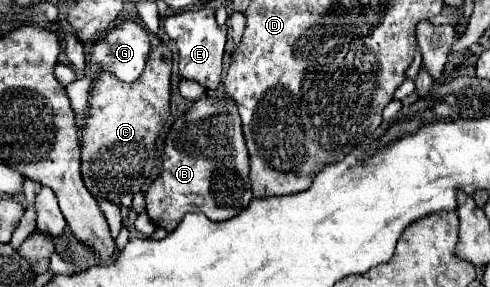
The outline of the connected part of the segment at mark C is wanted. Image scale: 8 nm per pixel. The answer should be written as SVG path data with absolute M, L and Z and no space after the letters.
M159 43L151 57L147 59L147 69L143 71L143 77L135 81L135 85L123 85L121 81L115 81L111 73L101 73L91 89L91 109L85 117L83 125L83 143L81 143L81 177L87 185L89 193L95 199L105 199L111 203L119 203L119 199L125 193L145 193L155 179L157 173L161 173L161 159L163 159L163 147L157 143L163 127L169 121L169 77L171 77L171 49L165 43Z

